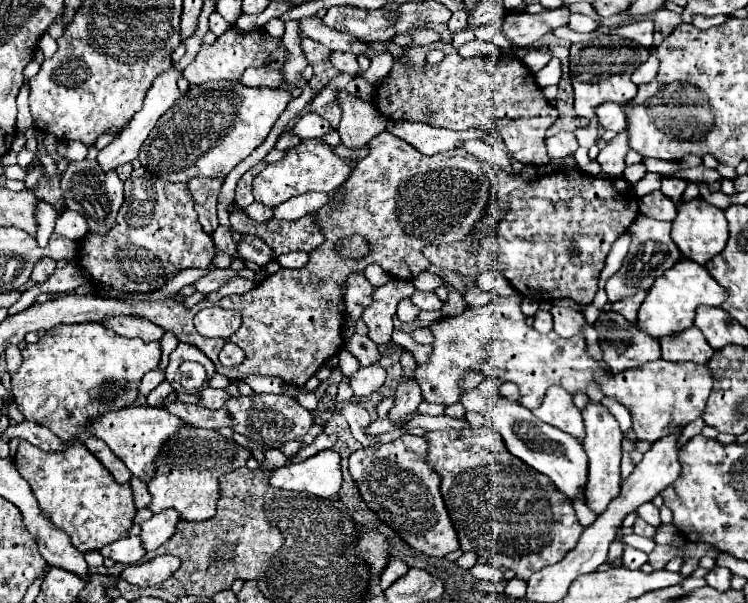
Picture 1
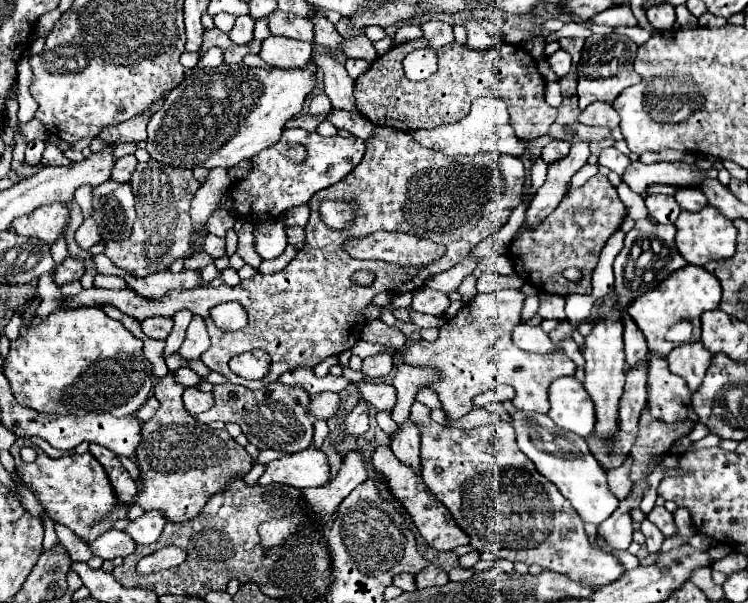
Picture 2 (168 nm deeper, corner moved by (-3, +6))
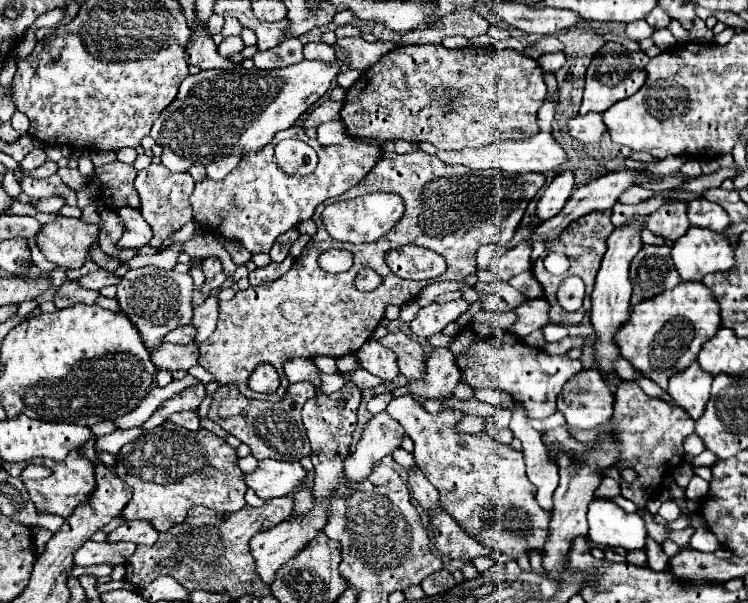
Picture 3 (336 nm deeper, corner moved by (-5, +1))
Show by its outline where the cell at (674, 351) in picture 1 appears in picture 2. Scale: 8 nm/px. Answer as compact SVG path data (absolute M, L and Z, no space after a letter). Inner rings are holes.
M689 342L683 346L677 346L673 352L669 352L667 362L669 362L669 370L673 370L675 374L683 376L685 382L689 384L689 388L693 388L693 392L701 386L701 378L705 376L709 364L711 364L713 354L709 350L705 350L703 342Z

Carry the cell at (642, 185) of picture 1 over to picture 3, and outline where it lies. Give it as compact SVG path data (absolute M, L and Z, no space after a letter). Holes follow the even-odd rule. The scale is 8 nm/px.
M635 185L635 187L629 187L629 189L619 197L619 201L621 201L621 203L641 203L641 201L647 201L651 195L653 195L653 191Z

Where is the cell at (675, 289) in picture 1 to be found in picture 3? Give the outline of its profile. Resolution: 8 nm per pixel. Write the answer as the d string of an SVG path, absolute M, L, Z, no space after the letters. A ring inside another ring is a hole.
M679 283L675 289L663 291L661 295L631 307L629 321L615 333L615 345L619 347L621 357L627 359L635 371L667 389L667 381L685 371L697 359L703 343L707 343L719 327L719 305L711 301L711 293L703 289L703 283Z

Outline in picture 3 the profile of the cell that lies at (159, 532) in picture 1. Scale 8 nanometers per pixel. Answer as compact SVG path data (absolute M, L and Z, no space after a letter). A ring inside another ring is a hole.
M125 521L121 527L111 531L105 541L133 541L137 545L153 545L157 541L157 535L159 533L151 525L147 525L147 521Z

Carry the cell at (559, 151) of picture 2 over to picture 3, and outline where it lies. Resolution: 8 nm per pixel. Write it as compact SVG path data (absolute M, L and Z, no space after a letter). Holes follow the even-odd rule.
M573 171L555 175L551 185L543 191L543 197L537 203L537 211L535 211L537 219L547 221L547 219L555 217L567 203L571 191L573 191Z

